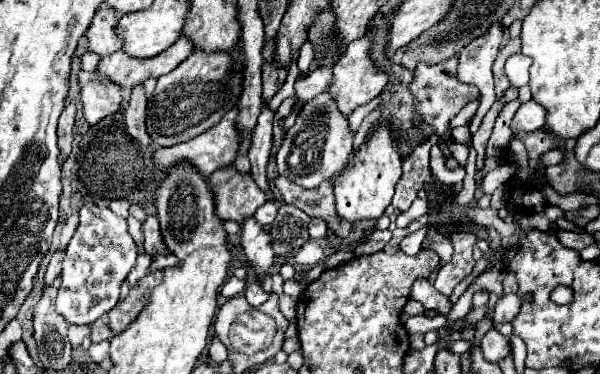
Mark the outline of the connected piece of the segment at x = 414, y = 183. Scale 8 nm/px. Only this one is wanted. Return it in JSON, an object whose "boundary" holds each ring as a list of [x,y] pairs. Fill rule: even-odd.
{"boundary":[[[431,135],[425,143],[417,145],[405,159],[403,159],[403,177],[397,183],[395,195],[393,195],[393,207],[401,213],[405,213],[411,203],[415,201],[415,195],[421,189],[433,187],[431,191],[439,193],[443,187],[437,183],[435,175],[429,167],[429,149],[435,145],[435,135]]]}

